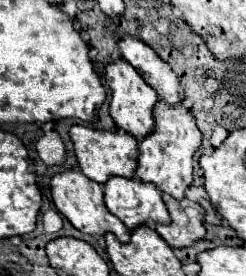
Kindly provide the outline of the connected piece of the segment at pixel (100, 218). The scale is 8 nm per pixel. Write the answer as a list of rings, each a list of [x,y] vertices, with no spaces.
[[[68,168],[62,170],[58,174],[52,176],[50,180],[50,190],[52,190],[52,200],[58,208],[60,214],[64,214],[80,232],[84,234],[106,234],[112,232],[116,234],[116,238],[120,242],[128,242],[130,232],[128,228],[124,228],[122,220],[116,220],[116,216],[112,216],[104,204],[104,190],[98,182],[88,180],[78,168]]]

